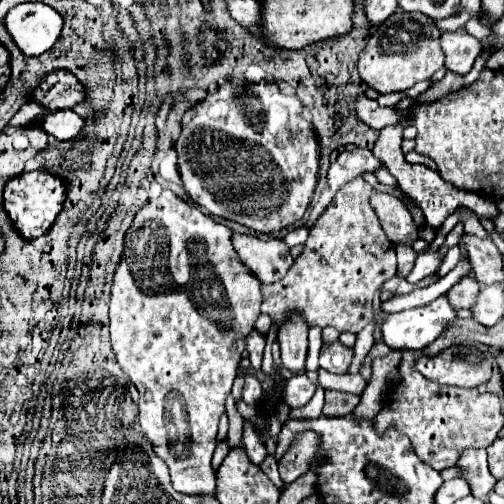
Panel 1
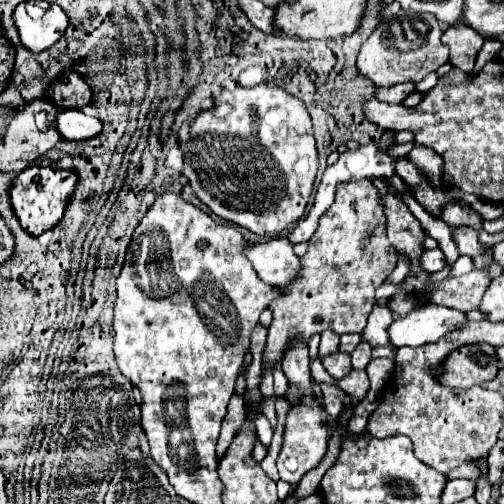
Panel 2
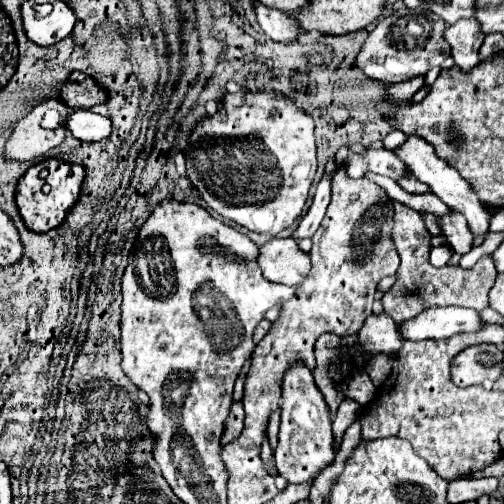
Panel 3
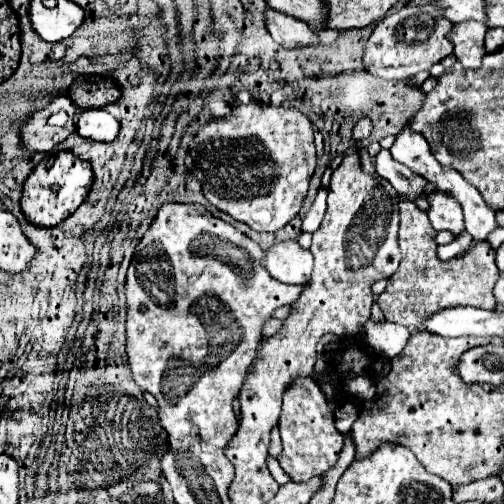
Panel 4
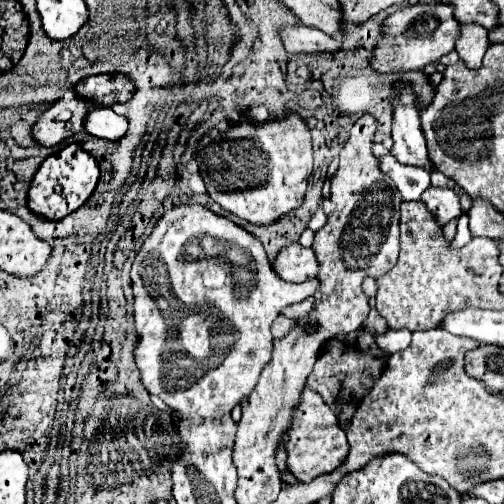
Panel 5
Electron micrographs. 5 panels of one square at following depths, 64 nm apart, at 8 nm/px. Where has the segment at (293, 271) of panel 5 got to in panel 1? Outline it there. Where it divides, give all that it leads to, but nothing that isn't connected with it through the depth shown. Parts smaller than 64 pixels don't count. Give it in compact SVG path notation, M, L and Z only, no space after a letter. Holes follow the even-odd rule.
M234 232L232 234L232 246L238 254L238 260L242 264L246 264L256 276L260 282L264 284L274 284L278 282L280 278L284 278L284 274L290 270L294 258L290 256L290 248L282 244L282 240L274 238L274 240L260 240L256 236L246 236L246 234L240 234L240 232Z

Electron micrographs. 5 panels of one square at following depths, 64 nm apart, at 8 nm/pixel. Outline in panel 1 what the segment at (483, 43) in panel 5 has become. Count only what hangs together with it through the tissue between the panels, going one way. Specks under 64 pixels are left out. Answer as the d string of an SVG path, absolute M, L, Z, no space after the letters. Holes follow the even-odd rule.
M464 28L456 32L442 32L442 52L446 54L444 68L454 74L468 74L480 54L480 42Z

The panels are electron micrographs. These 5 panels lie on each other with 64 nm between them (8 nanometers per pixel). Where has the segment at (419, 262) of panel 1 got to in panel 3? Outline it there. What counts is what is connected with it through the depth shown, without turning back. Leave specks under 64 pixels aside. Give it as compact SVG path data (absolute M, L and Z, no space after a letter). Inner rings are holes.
M440 248L440 250L430 250L430 264L434 268L442 268L448 264L448 260L452 258L452 248Z

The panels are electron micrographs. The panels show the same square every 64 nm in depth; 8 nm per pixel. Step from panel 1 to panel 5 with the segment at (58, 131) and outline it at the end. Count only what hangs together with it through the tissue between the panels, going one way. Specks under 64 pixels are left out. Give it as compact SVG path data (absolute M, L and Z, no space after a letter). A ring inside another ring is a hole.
M92 108L84 118L84 130L94 138L120 140L128 130L126 116L112 112L110 108Z

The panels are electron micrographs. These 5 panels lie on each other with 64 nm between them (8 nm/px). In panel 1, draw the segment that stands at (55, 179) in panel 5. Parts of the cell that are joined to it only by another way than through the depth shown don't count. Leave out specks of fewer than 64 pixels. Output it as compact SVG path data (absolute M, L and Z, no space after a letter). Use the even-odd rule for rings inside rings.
M44 170L22 172L20 176L8 180L6 188L4 188L4 210L6 210L12 226L24 240L34 240L34 238L46 234L50 230L50 226L54 224L54 218L60 214L64 200L66 200L64 182Z

